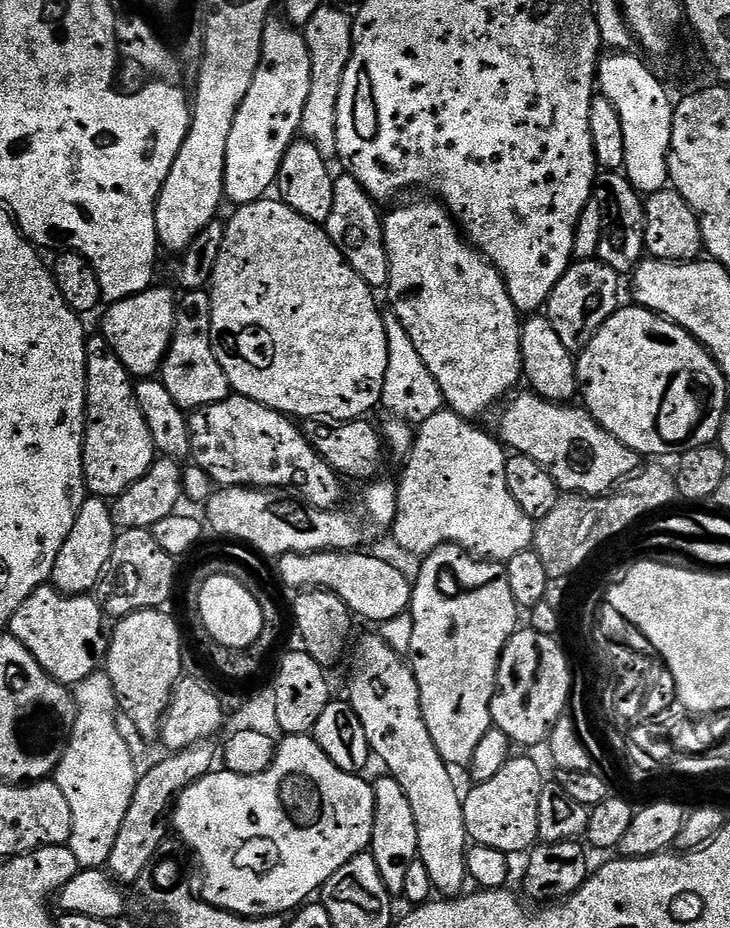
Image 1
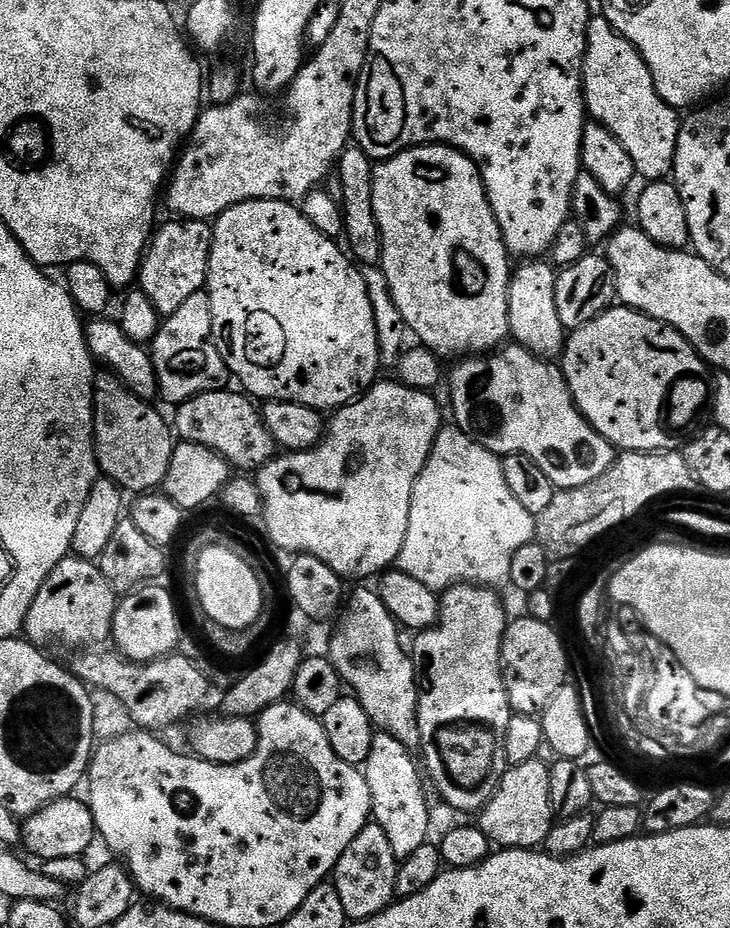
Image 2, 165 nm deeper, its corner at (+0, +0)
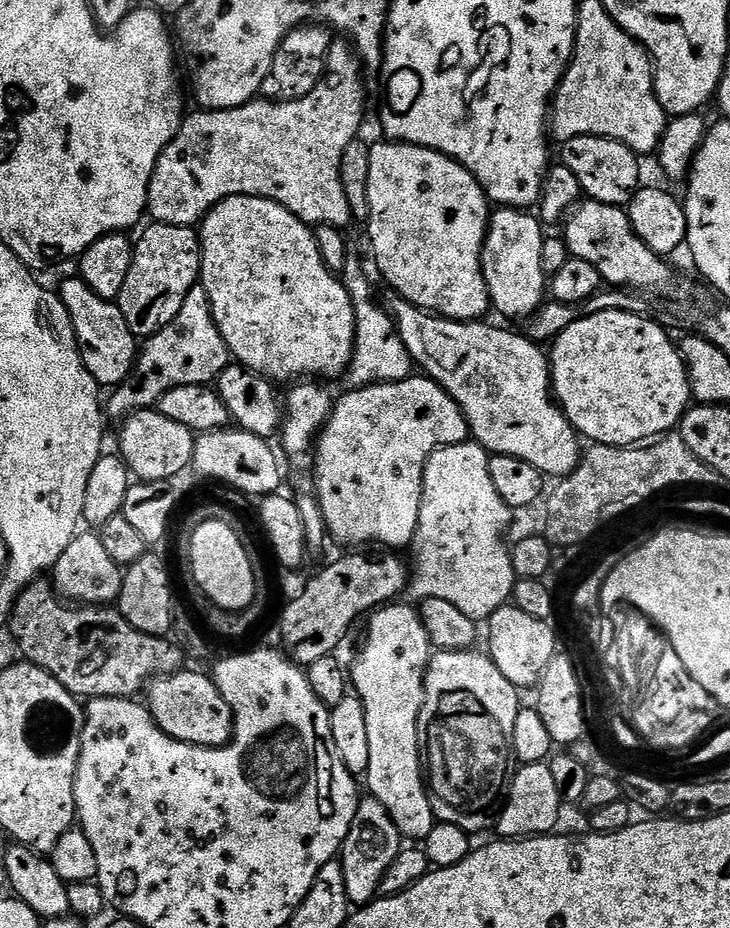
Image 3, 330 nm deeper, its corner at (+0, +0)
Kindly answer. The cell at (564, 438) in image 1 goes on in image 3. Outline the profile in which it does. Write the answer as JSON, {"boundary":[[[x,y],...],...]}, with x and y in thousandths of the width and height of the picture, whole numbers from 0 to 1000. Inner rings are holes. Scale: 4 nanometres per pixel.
{"boundary":[[[538,322],[534,329],[536,342],[541,345],[545,360],[549,362],[551,369],[555,370],[556,377],[564,387],[566,393],[588,409],[593,409],[600,416],[605,416],[605,420],[611,420],[611,425],[616,425],[616,429],[622,429],[622,433],[627,433],[627,438],[633,442],[633,446],[641,456],[641,463],[645,473],[659,482],[667,484],[674,489],[699,489],[704,494],[715,494],[715,498],[726,498],[737,508],[745,510],[747,514],[771,515],[781,512],[789,505],[789,501],[795,498],[797,490],[796,471],[792,469],[784,456],[774,448],[771,440],[758,430],[756,421],[756,398],[753,395],[753,384],[749,378],[745,379],[738,370],[723,365],[722,361],[700,358],[696,353],[678,353],[674,349],[663,349],[668,347],[653,347],[651,345],[612,345],[608,341],[599,341],[595,336],[586,336],[582,332],[567,330],[560,323]]]}

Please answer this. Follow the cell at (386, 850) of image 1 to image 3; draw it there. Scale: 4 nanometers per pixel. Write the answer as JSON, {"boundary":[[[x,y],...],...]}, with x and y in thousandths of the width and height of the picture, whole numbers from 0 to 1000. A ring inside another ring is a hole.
{"boundary":[[[538,649],[527,651],[503,665],[504,678],[499,681],[499,695],[488,707],[482,720],[479,716],[479,737],[486,749],[493,751],[501,765],[501,792],[507,794],[507,825],[501,833],[508,861],[529,869],[529,877],[545,890],[549,902],[564,907],[578,907],[600,886],[592,876],[592,861],[586,859],[584,837],[578,831],[578,811],[573,774],[581,759],[581,728],[586,714],[592,712],[595,699],[586,686],[584,675],[575,668],[575,661],[563,650]]]}

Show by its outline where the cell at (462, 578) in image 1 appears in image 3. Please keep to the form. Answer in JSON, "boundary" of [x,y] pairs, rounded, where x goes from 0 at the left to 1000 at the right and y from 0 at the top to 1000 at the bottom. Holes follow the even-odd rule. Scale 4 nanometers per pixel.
{"boundary":[[[599,702],[593,706],[581,728],[581,759],[573,774],[578,831],[584,837],[586,859],[592,861],[592,876],[601,887],[621,888],[642,899],[653,899],[662,892],[673,893],[677,880],[693,861],[699,833],[704,828],[704,778],[715,762],[710,742],[693,735],[688,722],[677,718],[667,705],[652,702]]]}

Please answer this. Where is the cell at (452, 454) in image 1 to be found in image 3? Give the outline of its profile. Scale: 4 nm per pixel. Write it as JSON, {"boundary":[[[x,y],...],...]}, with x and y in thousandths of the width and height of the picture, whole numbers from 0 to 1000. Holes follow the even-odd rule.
{"boundary":[[[640,474],[616,482],[599,483],[585,496],[579,511],[578,543],[564,585],[567,606],[559,630],[551,639],[558,650],[574,651],[589,644],[610,645],[645,668],[663,670],[671,662],[700,648],[710,622],[690,579],[703,548],[693,545],[673,518],[670,490],[668,485],[658,478]]]}

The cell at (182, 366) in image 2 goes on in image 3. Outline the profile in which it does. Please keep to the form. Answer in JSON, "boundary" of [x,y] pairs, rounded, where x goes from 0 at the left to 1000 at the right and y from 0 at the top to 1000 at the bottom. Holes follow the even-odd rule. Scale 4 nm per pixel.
{"boundary":[[[268,305],[255,317],[249,334],[222,356],[201,363],[190,376],[186,392],[170,411],[158,415],[153,440],[174,450],[184,444],[212,441],[229,422],[244,416],[290,416],[315,391],[315,380],[290,342],[290,331],[278,306]]]}

